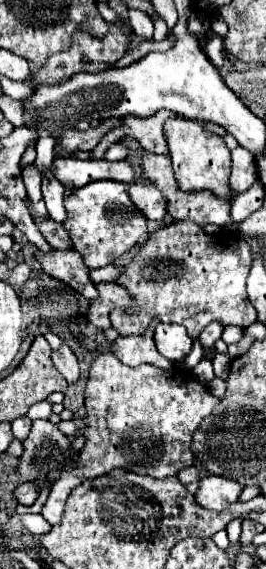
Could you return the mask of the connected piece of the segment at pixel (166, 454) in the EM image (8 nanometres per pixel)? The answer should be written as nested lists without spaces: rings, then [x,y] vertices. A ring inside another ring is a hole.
[[[112,351],[100,353],[90,365],[90,377],[86,385],[86,427],[82,431],[86,435],[86,445],[80,453],[82,465],[74,471],[62,473],[56,479],[40,515],[50,525],[58,525],[58,521],[62,521],[70,491],[80,481],[110,473],[112,469],[168,477],[180,473],[184,467],[190,467],[194,463],[194,453],[190,449],[192,435],[200,421],[214,411],[218,401],[220,399],[214,397],[206,385],[192,377],[192,371],[182,367],[164,371],[148,363],[128,367]],[[140,447],[154,447],[158,459],[128,461],[128,455],[140,455]]]

